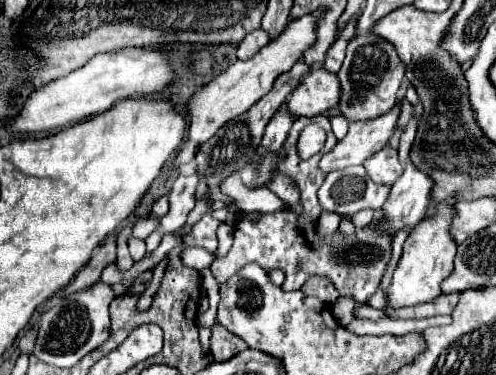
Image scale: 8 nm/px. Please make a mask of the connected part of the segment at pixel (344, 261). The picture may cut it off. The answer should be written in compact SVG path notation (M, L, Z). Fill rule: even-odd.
M313 117L313 119L297 119L281 147L281 151L273 155L265 155L261 163L247 163L241 171L241 179L247 189L259 189L265 187L273 175L287 175L293 185L299 189L299 203L303 207L303 213L297 215L291 205L285 205L283 209L271 213L271 215L259 215L257 221L251 219L251 213L241 213L237 219L237 227L233 229L233 247L225 257L217 257L211 263L211 271L217 279L217 283L225 283L231 275L235 275L243 265L257 263L265 271L281 269L285 273L285 291L297 291L305 279L313 275L329 275L333 279L333 285L339 291L339 297L353 297L355 303L367 303L369 297L379 289L381 279L385 275L387 263L391 261L391 241L393 235L373 235L373 223L361 227L355 231L355 235L343 235L341 231L335 231L331 237L321 237L317 231L317 219L321 213L321 205L317 199L317 191L321 183L325 181L325 175L321 175L321 169L317 167L321 155L325 151L331 151L337 145L337 139L331 131L329 117ZM309 123L319 123L327 131L325 147L319 151L319 155L313 155L307 161L297 159L295 143L301 129ZM285 153L285 157L281 157Z

